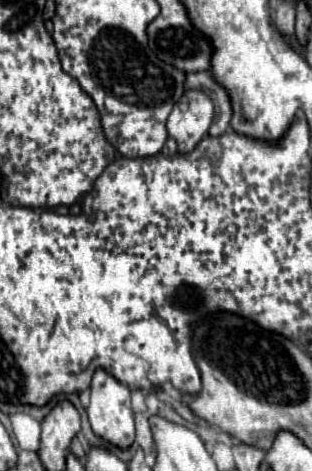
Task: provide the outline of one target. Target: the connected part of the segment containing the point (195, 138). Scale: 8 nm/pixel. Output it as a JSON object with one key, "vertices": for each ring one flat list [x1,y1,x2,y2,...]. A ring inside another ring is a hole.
{"vertices":[[186,90,174,104,166,128,178,142,178,154,188,154,196,148,202,136,208,132,214,116,214,104,200,90]]}

